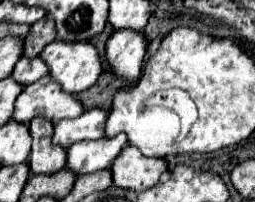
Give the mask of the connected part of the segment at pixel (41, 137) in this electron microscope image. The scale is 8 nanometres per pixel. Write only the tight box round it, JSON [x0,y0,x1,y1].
[28,118,66,176]

